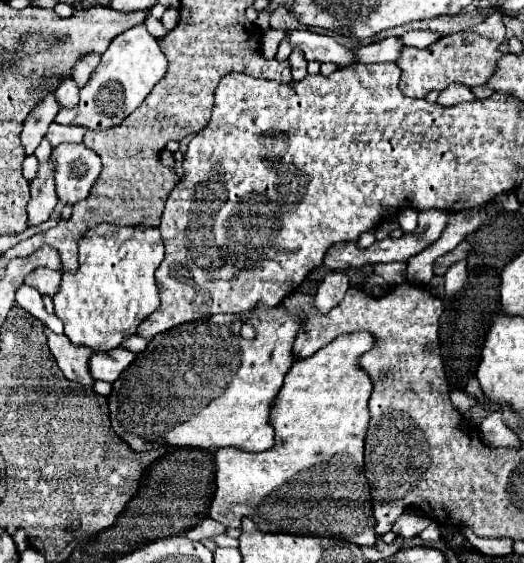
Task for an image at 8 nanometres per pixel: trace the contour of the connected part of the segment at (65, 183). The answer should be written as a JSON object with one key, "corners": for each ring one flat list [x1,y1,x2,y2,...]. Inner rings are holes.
{"corners":[[63,143,51,151,59,201,73,205,85,199,101,173,101,159,83,143]]}

